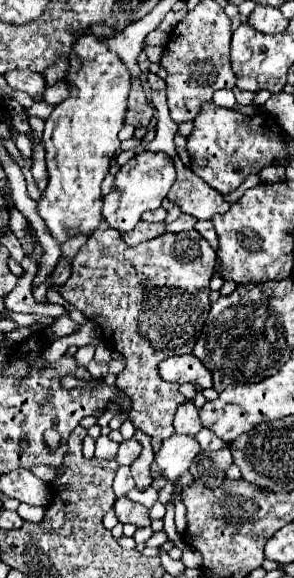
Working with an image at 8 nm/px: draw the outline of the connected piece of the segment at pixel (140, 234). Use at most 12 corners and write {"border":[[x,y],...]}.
{"border":[[139,221],[131,233],[121,233],[129,247],[155,239],[165,231],[165,223]]}

